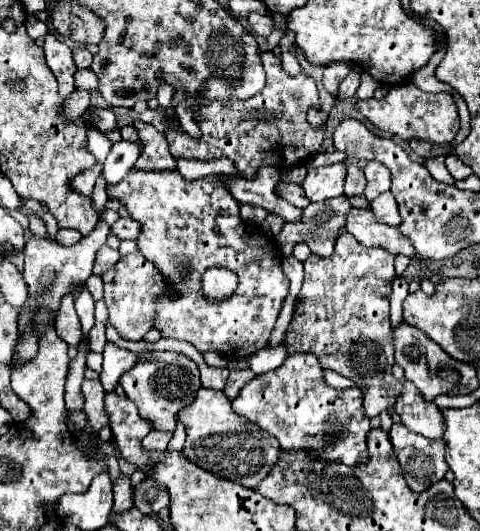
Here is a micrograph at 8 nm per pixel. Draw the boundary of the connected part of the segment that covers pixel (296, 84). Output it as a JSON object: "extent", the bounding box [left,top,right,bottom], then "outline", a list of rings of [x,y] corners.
{"extent":[163,52,325,180],"outline":[[[259,52],[261,64],[267,72],[267,82],[265,90],[259,92],[251,102],[249,110],[237,112],[233,100],[223,100],[217,104],[217,100],[207,102],[205,106],[199,108],[201,120],[201,136],[193,138],[181,128],[167,128],[163,132],[169,152],[173,158],[183,158],[183,160],[215,160],[215,158],[229,158],[237,172],[247,178],[255,180],[259,168],[263,166],[275,166],[277,170],[283,170],[285,164],[285,154],[287,152],[297,152],[303,148],[303,164],[321,150],[321,144],[325,140],[325,124],[321,126],[311,126],[307,122],[307,112],[311,108],[321,110],[319,106],[319,96],[317,96],[317,86],[311,76],[305,72],[297,76],[289,76],[281,68],[281,60],[273,52]]]}

